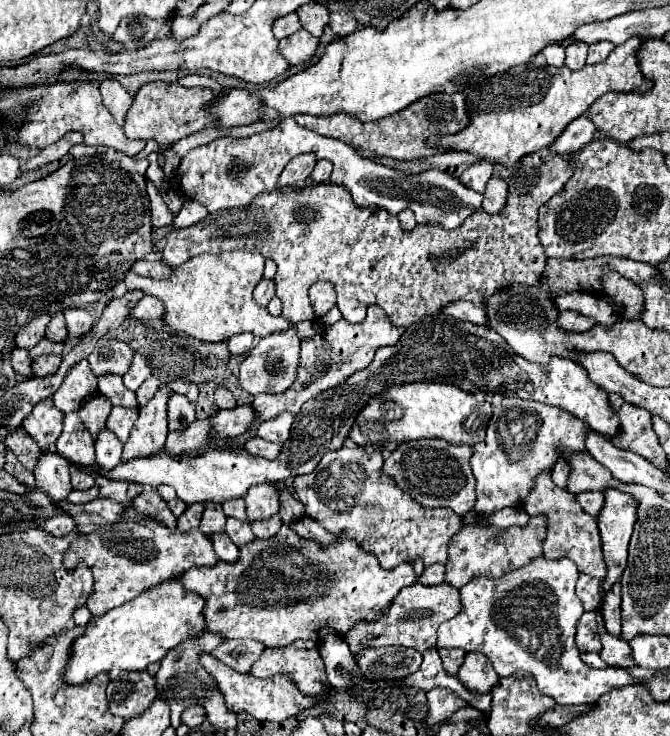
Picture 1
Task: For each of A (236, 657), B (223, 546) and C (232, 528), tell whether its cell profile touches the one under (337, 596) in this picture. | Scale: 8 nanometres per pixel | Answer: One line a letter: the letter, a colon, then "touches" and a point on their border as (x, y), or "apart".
A: touches (249, 638)
B: touches (232, 562)
C: touches (248, 543)

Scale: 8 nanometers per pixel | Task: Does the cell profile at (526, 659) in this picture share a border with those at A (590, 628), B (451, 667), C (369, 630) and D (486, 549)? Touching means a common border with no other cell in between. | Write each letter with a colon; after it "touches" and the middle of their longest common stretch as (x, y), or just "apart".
A: touches (575, 634)
B: touches (453, 648)
C: touches (449, 618)
D: touches (499, 576)

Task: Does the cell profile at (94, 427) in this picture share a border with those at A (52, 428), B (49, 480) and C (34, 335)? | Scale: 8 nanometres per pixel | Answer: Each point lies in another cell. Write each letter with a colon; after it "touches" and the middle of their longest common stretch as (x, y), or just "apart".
A: apart
B: apart
C: apart

